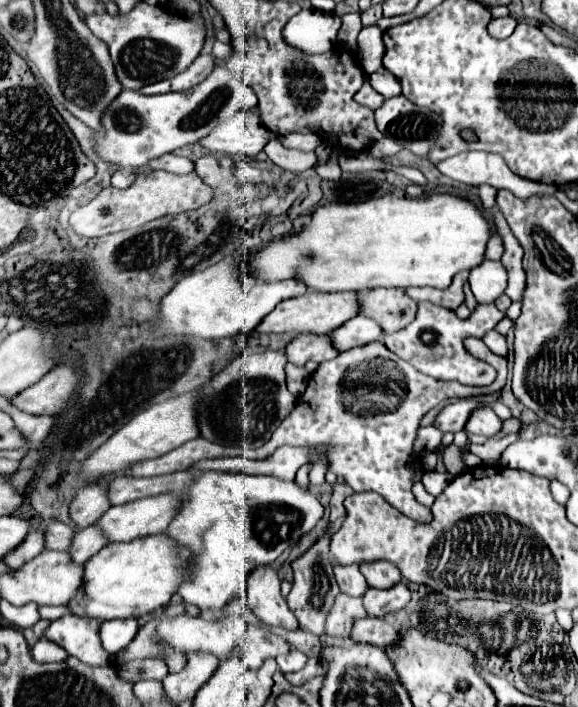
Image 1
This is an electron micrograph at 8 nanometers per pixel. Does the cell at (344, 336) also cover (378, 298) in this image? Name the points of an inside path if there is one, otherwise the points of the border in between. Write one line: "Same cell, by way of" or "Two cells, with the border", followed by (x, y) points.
Two cells, with the border (359, 314), (363, 314), (364, 316), (367, 316), (368, 318), (375, 320), (379, 325), (381, 325), (385, 334)

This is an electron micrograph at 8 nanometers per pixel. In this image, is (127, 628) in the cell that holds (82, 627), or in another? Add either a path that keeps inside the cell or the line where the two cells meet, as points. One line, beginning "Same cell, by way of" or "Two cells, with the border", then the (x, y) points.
Two cells, with the border (102, 621), (101, 628), (99, 629), (99, 639), (102, 641), (104, 650), (111, 654), (113, 659)

